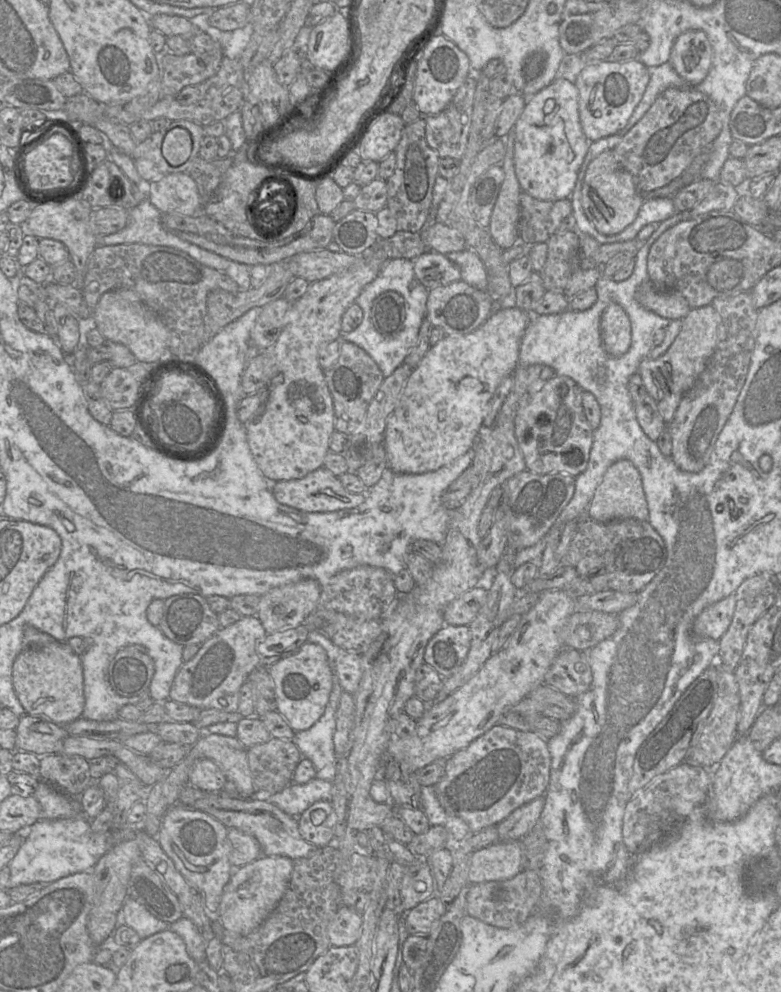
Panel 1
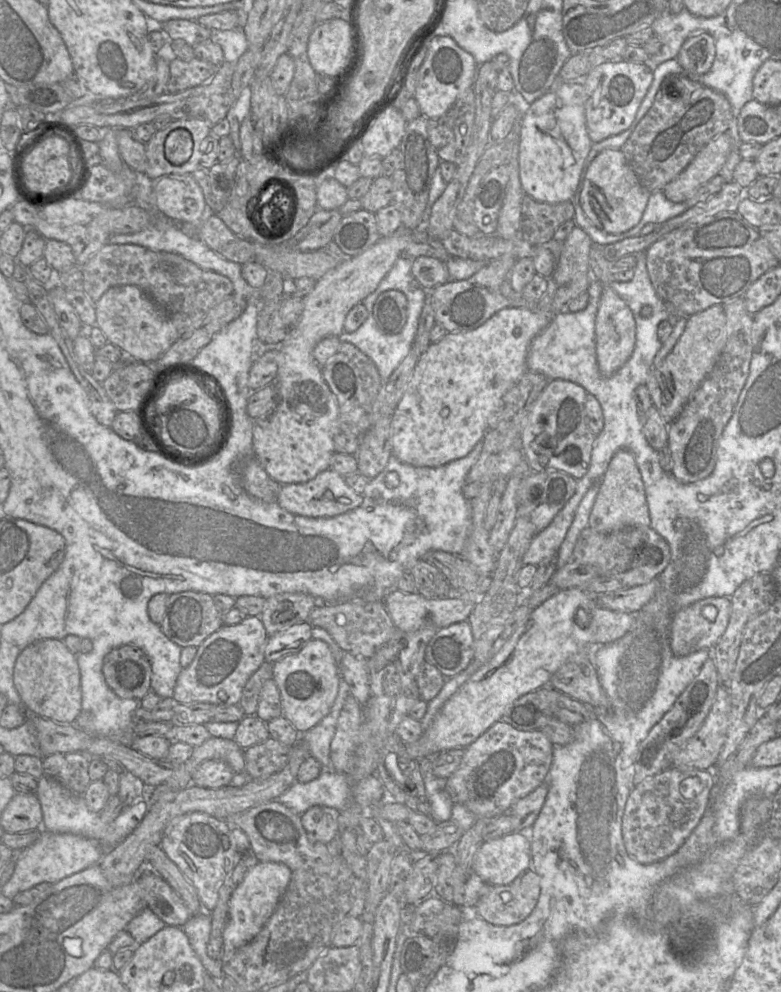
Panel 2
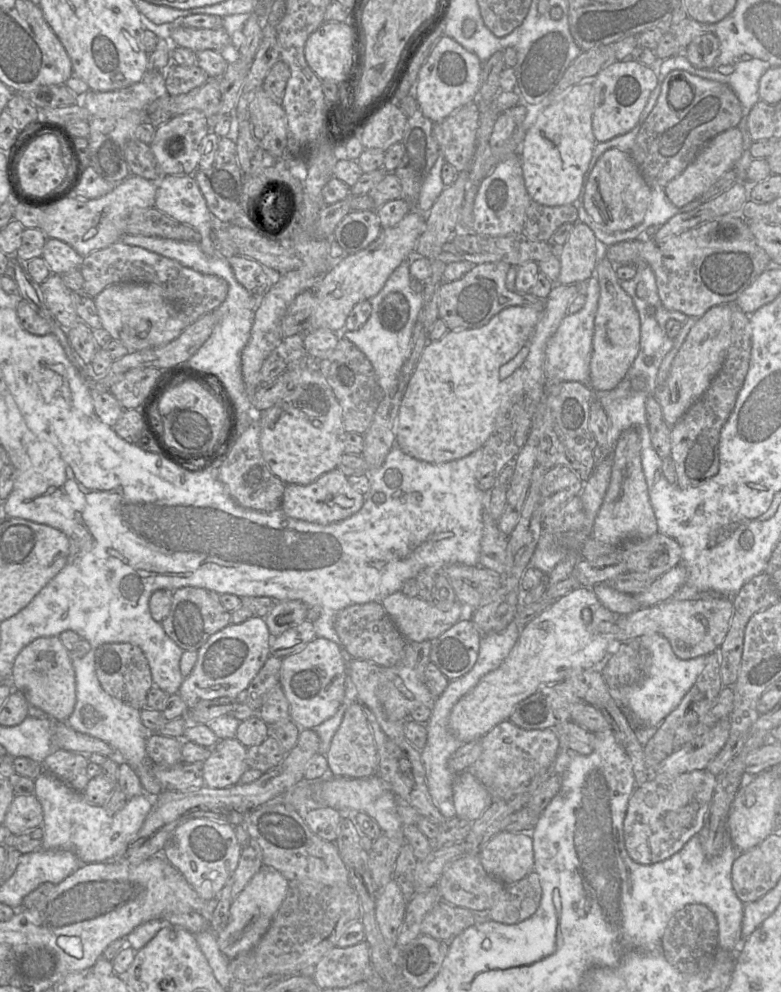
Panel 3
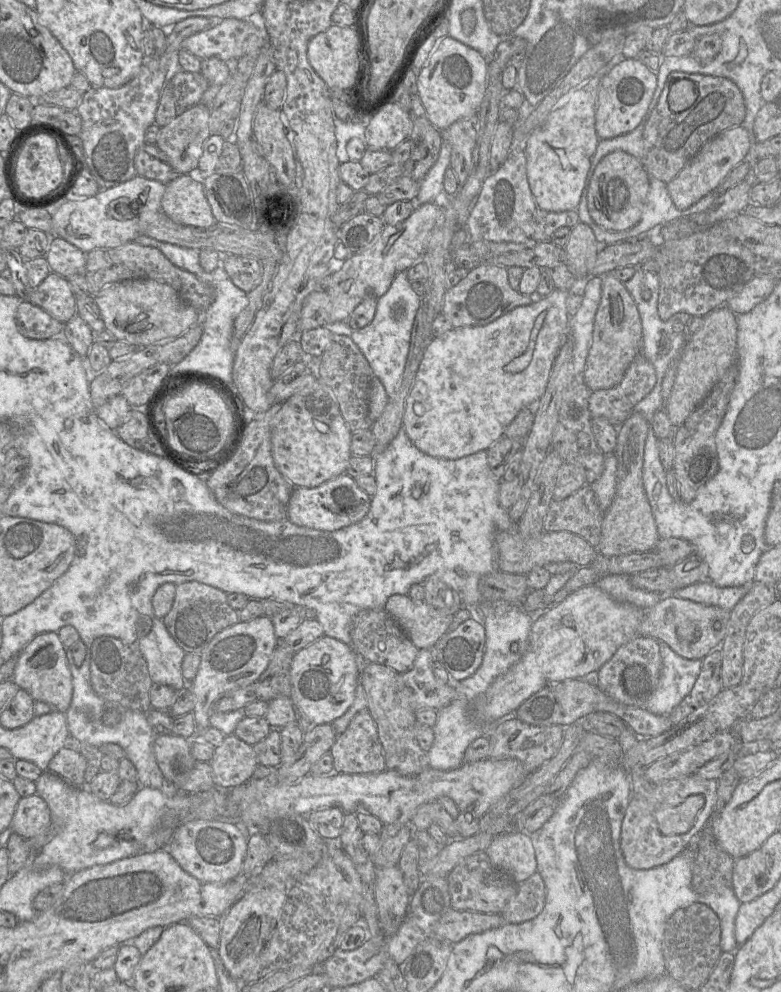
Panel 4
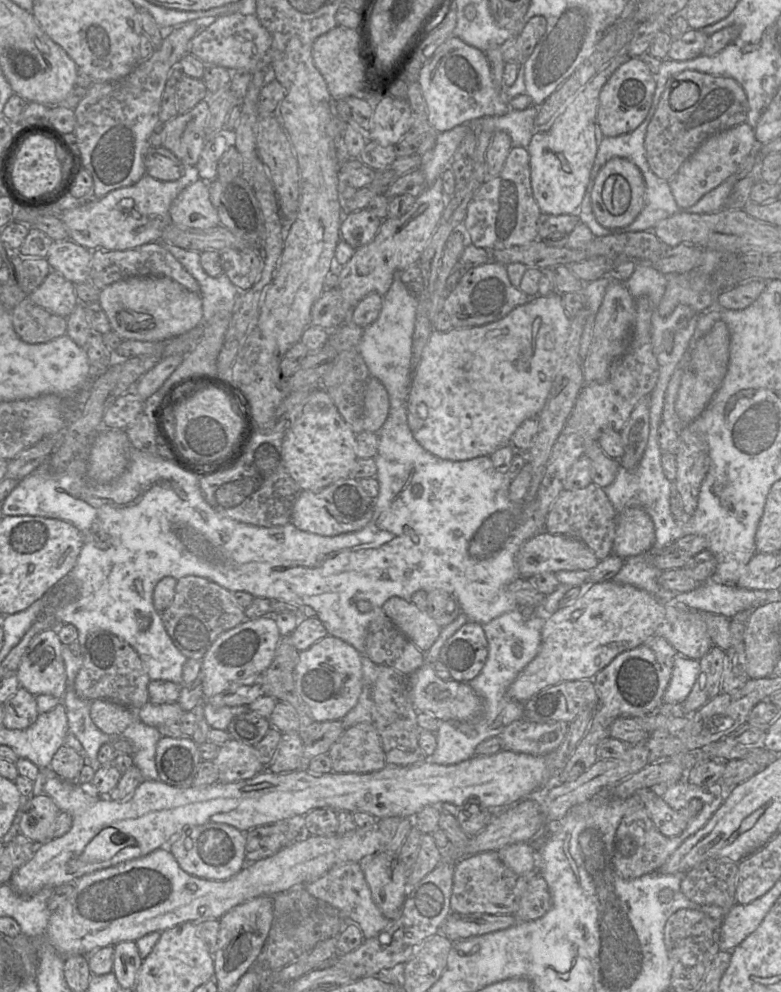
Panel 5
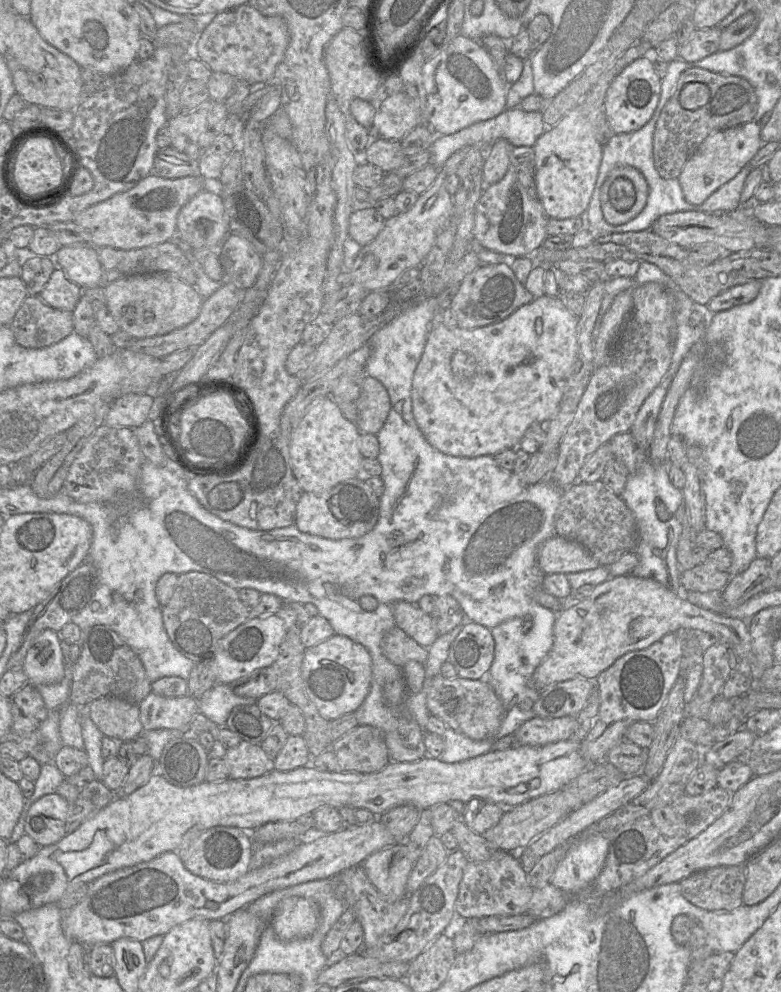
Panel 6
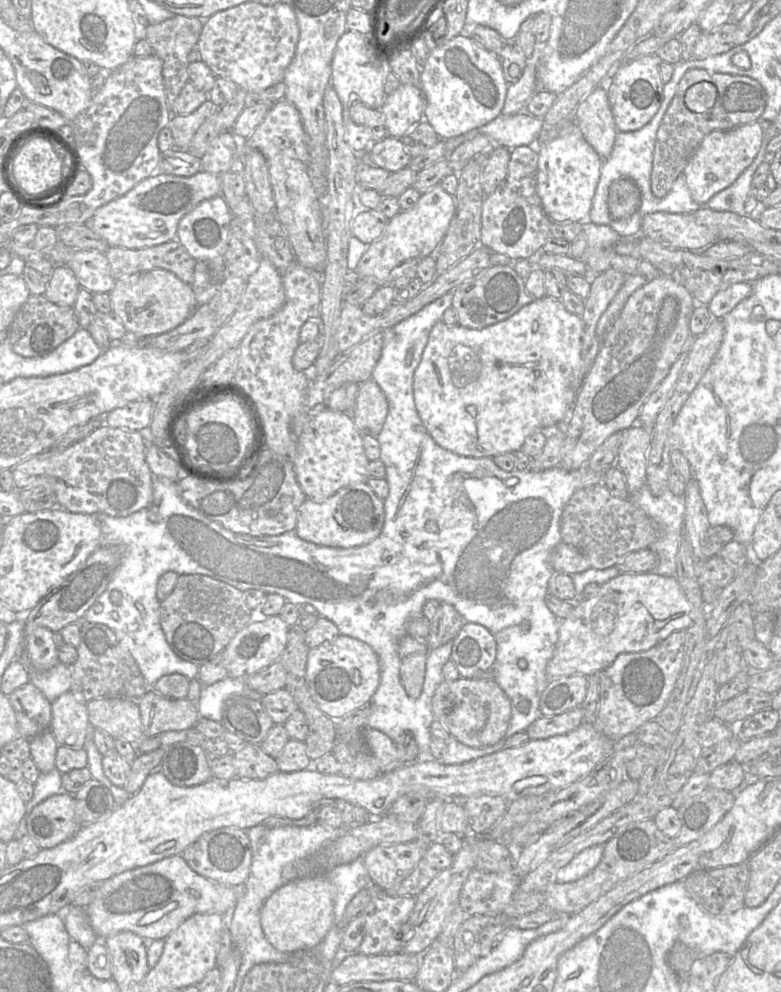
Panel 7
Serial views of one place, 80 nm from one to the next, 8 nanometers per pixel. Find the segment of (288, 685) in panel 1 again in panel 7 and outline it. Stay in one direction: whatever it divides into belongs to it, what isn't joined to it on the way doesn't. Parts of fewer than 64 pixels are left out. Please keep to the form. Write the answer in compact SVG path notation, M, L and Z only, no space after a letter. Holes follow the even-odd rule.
M341 633L333 640L309 649L306 681L318 707L333 720L369 704L380 681L380 665L376 652L367 643Z

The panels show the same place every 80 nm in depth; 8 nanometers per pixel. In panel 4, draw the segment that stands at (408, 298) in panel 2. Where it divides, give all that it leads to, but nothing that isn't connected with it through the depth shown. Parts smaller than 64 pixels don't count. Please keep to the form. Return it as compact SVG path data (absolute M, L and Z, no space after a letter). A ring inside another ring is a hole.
M407 271L398 273L389 290L378 298L372 322L350 334L350 338L369 362L374 375L383 384L388 398L393 397L400 387L409 353L412 327L421 300L410 283Z

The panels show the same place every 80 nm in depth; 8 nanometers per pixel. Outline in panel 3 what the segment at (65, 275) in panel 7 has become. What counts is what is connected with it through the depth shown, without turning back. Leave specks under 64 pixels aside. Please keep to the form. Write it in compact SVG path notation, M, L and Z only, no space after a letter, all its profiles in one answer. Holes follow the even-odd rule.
M50 274L40 285L48 309L57 319L60 326L70 329L81 321L75 311L71 292L64 285L62 275Z

